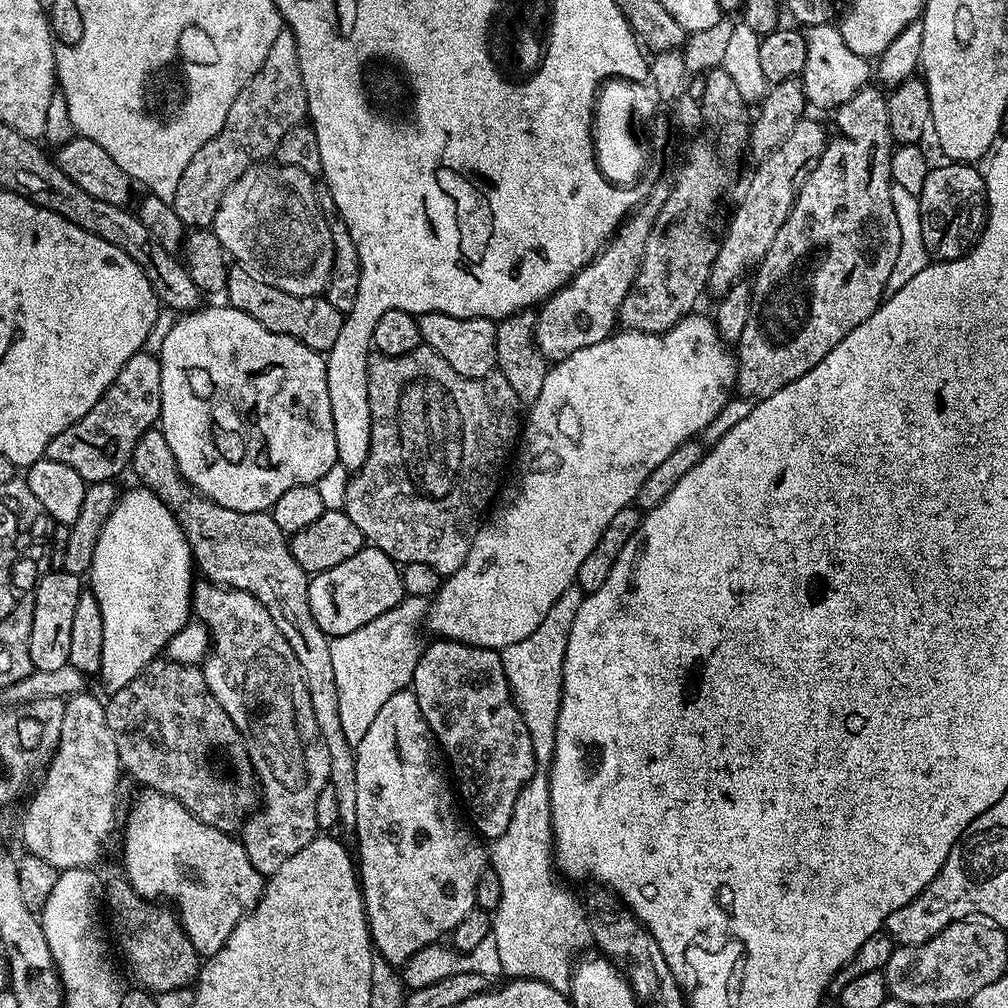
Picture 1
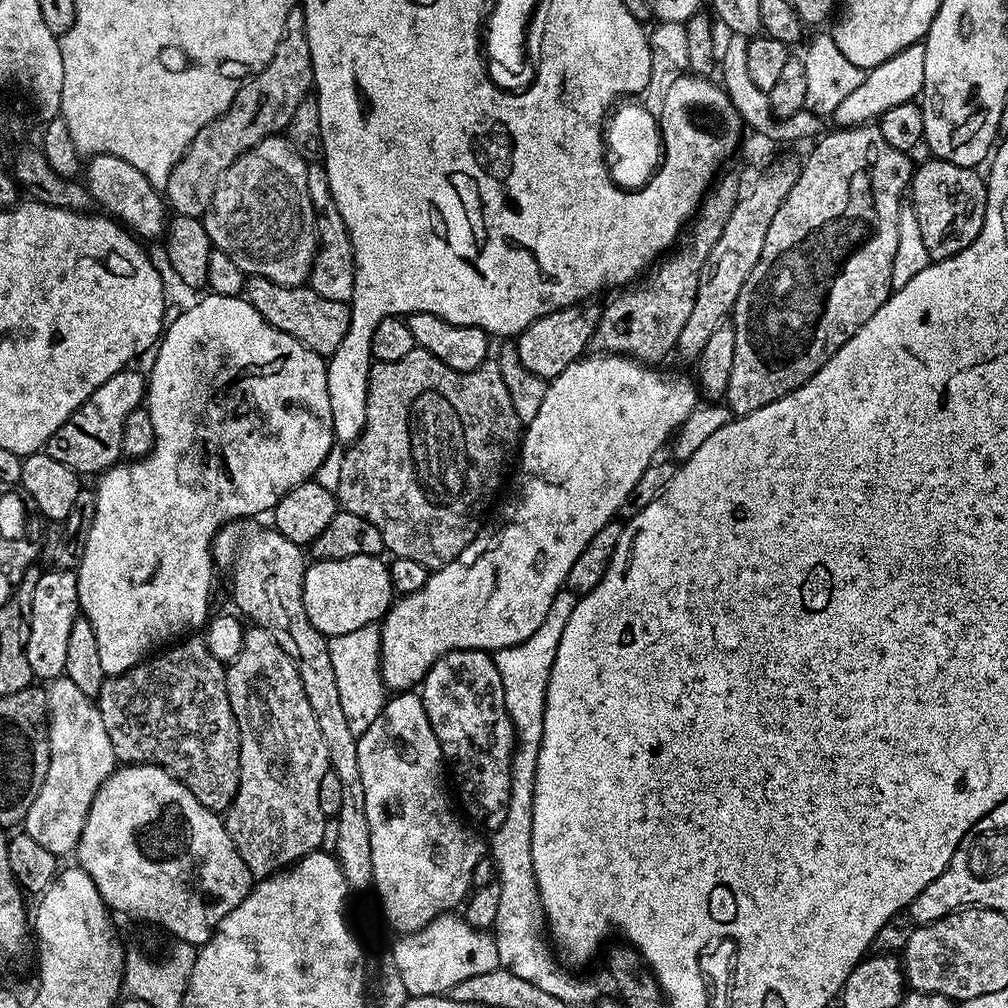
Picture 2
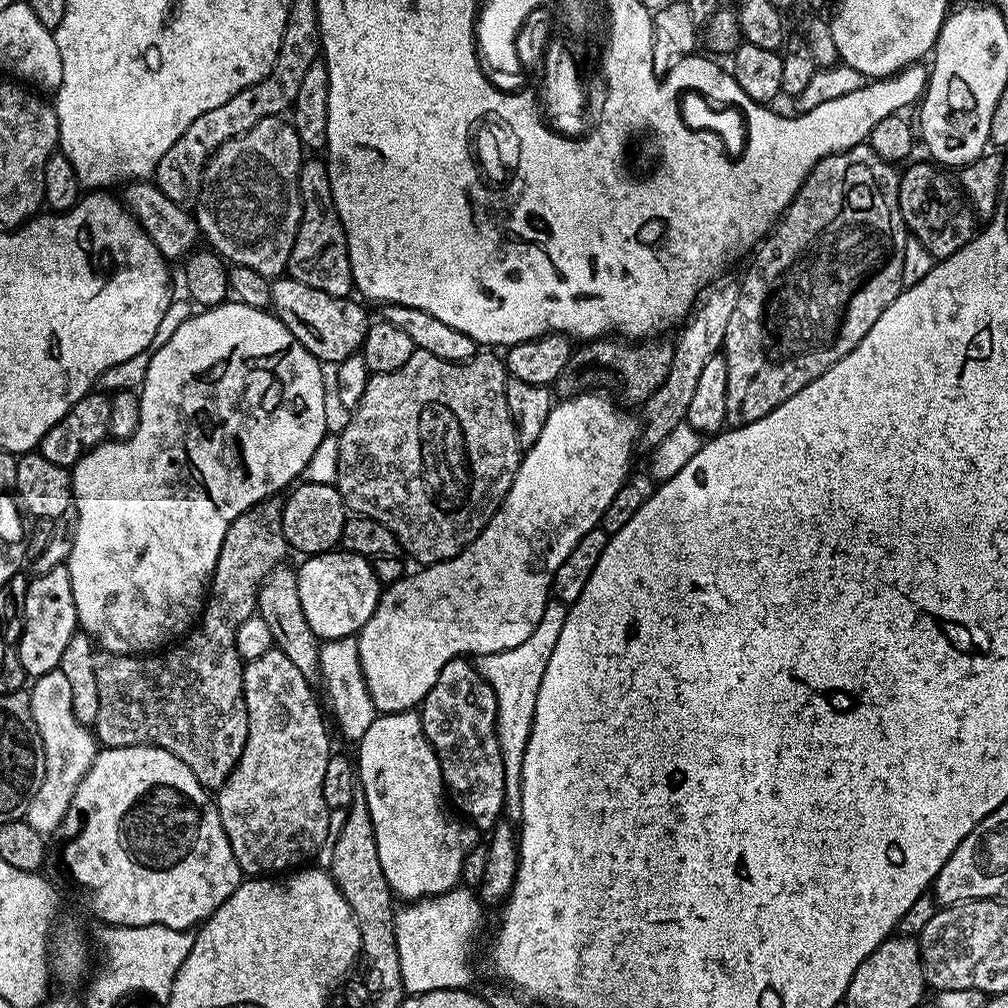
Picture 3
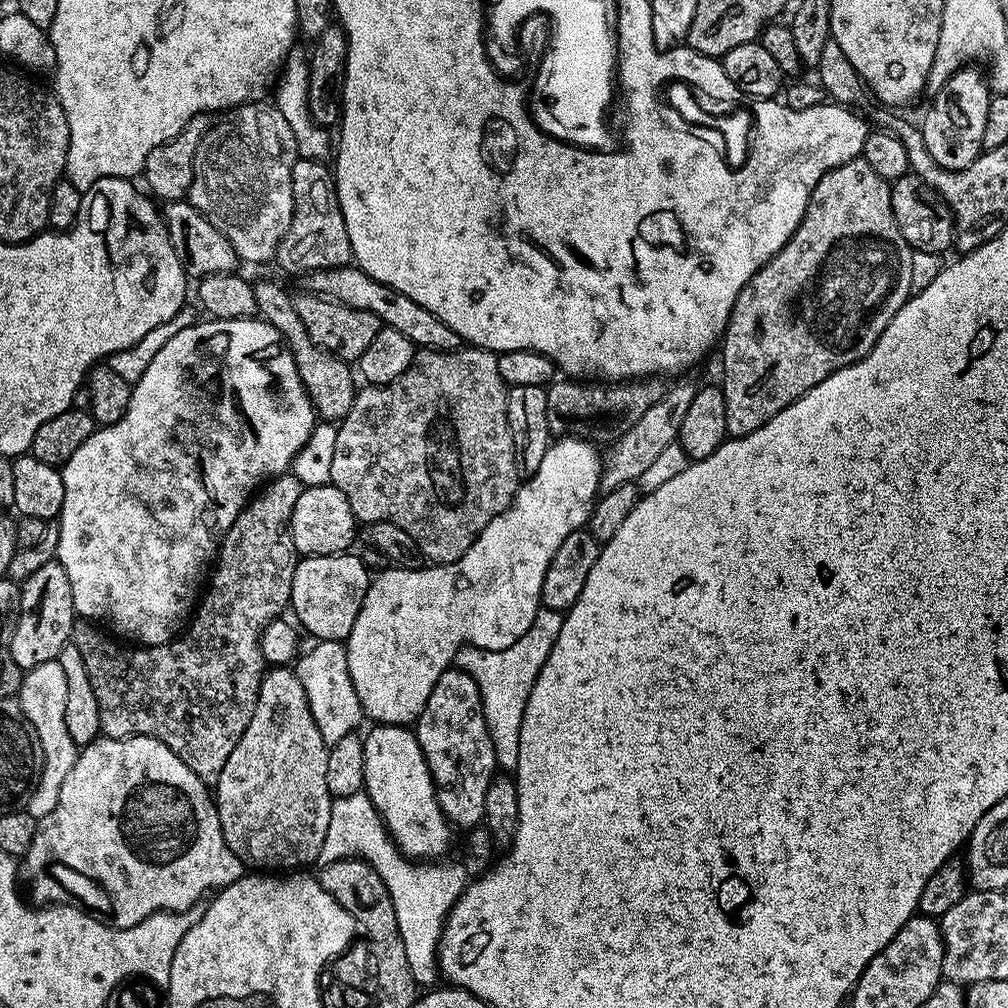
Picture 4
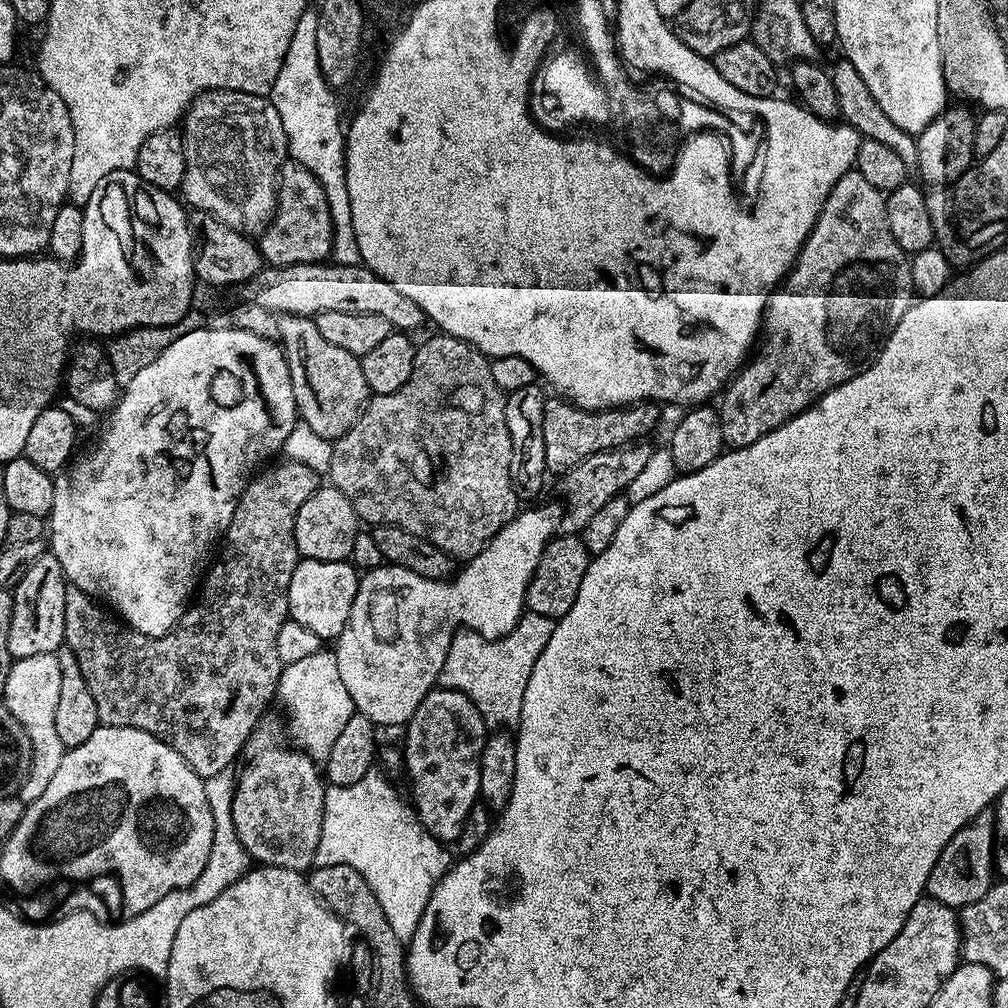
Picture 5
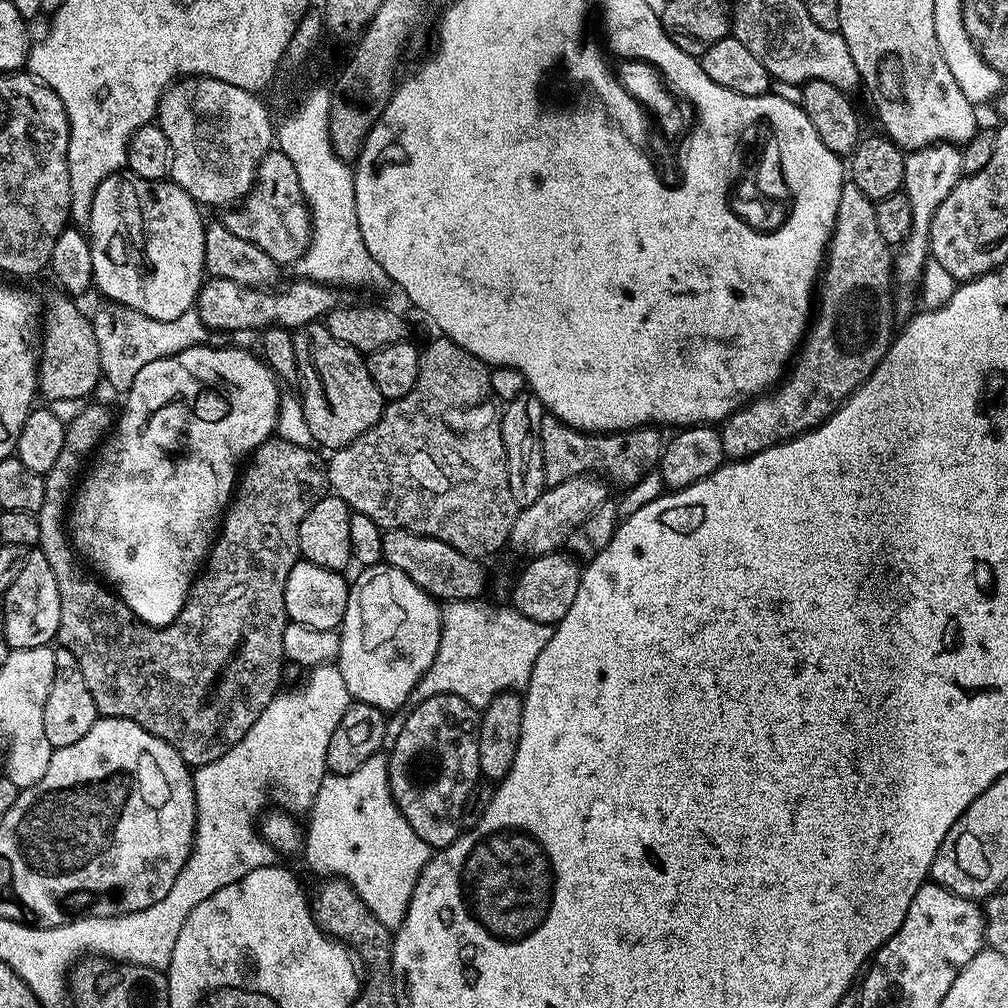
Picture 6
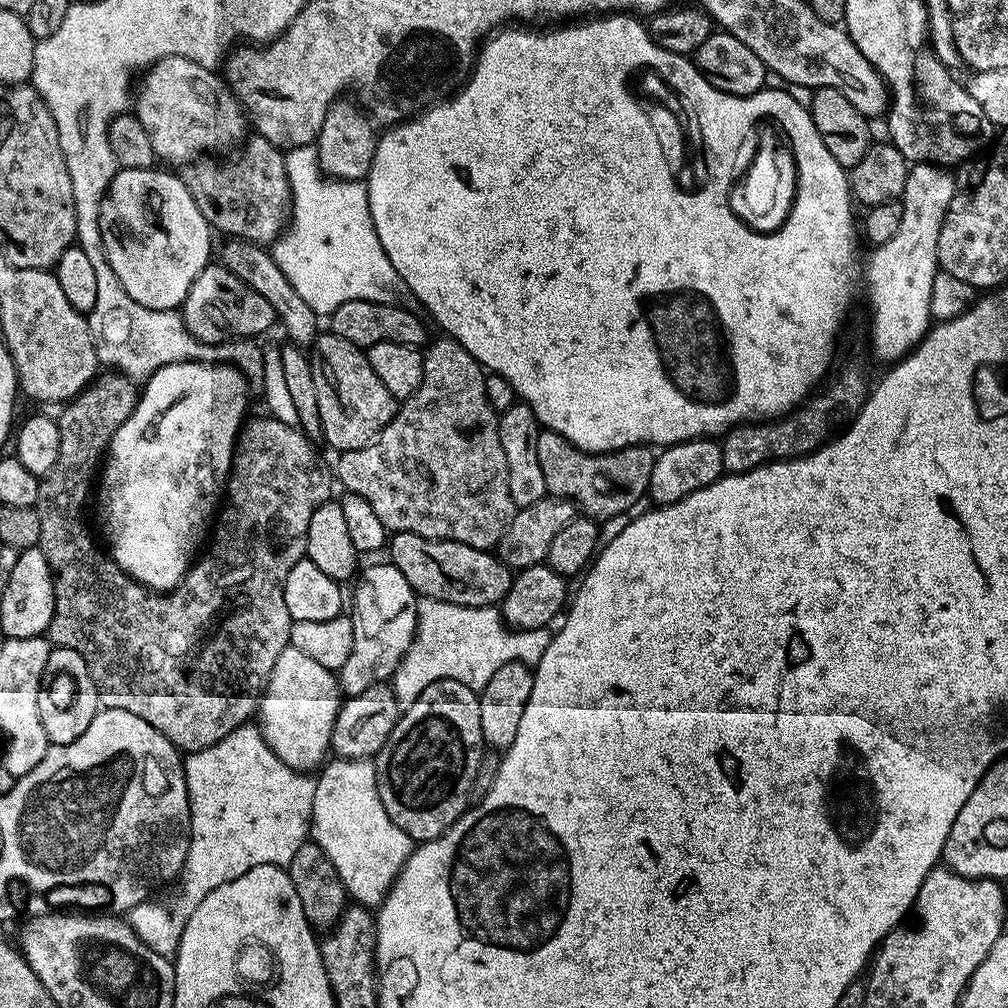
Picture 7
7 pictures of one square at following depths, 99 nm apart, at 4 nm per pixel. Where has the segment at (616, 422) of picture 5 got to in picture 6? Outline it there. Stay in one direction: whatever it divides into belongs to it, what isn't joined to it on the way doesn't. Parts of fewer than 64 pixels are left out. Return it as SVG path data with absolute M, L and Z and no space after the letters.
M546 414L540 423L544 483L551 486L575 476L595 474L609 485L621 484L621 489L627 490L643 479L645 473L651 473L659 465L666 443L665 437L660 437L660 432L659 427L645 426L627 428L624 432L593 434L581 432L579 428L572 428L557 416Z

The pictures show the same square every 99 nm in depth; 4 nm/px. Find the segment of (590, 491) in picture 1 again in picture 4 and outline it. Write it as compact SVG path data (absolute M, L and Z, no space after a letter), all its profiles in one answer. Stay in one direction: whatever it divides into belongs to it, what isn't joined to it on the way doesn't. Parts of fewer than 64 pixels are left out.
M572 434L565 435L560 439L564 438L565 440L560 440L557 444L556 441L549 443L538 470L531 473L517 488L516 497L512 499L511 506L502 514L495 516L484 527L482 534L478 534L478 538L472 543L470 550L466 550L466 554L462 554L462 558L458 558L452 564L424 566L428 568L423 568L423 566L415 568L389 566L383 572L375 573L369 579L366 598L362 598L362 610L358 614L358 618L354 618L354 630L350 630L346 641L346 662L350 666L350 682L354 682L354 690L358 694L358 702L363 715L367 719L369 716L370 719L376 720L372 722L375 722L377 725L415 725L416 719L420 717L422 710L426 706L426 698L430 698L430 690L434 690L434 682L438 682L438 678L442 678L445 670L455 661L458 649L471 646L474 648L485 648L486 650L506 650L506 646L514 646L514 642L518 642L518 638L522 638L522 634L526 634L526 630L530 630L537 612L542 607L540 603L542 578L546 578L546 570L550 567L550 558L554 558L554 554L558 554L558 546L562 546L562 541L566 539L566 534L583 529L587 525L588 516L592 513L592 505L596 503L600 492L602 456L599 451L596 453L595 446L597 447L597 445L595 443L592 443L593 445L587 444L584 441L587 439L577 438Z

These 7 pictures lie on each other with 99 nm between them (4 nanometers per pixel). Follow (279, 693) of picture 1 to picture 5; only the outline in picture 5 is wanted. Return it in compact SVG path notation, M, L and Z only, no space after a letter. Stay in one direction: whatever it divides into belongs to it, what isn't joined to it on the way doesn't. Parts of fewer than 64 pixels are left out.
M271 718L256 725L252 737L242 753L248 759L235 781L232 790L232 817L238 842L242 842L249 857L257 865L269 868L285 868L295 872L307 873L314 865L314 854L318 850L318 838L322 838L322 814L324 813L324 794L326 780L318 769L317 761L311 760L305 752L295 746L284 745L282 724Z

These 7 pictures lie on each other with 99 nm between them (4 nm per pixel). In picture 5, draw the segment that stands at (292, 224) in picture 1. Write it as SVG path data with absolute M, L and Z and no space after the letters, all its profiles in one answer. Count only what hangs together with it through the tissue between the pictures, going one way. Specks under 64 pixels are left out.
M214 90L204 92L192 101L182 117L182 135L184 138L184 157L186 170L182 185L183 199L193 209L208 212L218 222L233 228L244 236L259 237L264 226L276 213L276 189L278 173L289 159L286 130L282 130L282 118L274 110L271 99L258 94L246 94L234 90Z

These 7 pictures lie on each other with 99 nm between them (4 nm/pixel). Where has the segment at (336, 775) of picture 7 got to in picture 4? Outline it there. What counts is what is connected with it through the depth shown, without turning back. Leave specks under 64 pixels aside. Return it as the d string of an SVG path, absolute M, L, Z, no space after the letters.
M365 791L333 799L330 826L326 830L326 842L322 842L319 863L333 864L353 858L365 860L379 874L382 882L386 882L386 890L390 890L390 898L394 902L394 915L398 917L398 934L402 934L402 946L406 946L406 962L410 962L410 974L414 974L417 985L435 985L438 980L436 950L440 947L444 920L470 883L463 863L409 860L396 847L380 811L374 802L370 802Z

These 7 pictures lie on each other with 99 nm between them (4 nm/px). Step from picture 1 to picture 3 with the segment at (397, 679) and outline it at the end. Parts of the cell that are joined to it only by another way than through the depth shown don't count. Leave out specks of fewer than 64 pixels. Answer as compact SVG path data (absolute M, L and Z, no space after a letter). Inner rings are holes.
M347 636L337 640L326 640L320 645L320 679L324 684L326 708L332 711L331 723L352 742L360 741L370 730L370 726L377 718L377 710L370 698L370 690L364 681L360 655L358 654L358 639L356 636ZM328 699L328 704L327 700Z

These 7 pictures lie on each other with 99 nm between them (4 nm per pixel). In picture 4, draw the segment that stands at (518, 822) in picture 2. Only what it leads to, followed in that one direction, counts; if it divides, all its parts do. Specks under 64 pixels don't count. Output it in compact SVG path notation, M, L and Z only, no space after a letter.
M541 607L530 630L526 630L526 634L522 634L522 638L518 638L514 646L506 646L506 650L465 646L456 652L455 667L470 674L480 691L486 726L494 742L496 763L501 769L514 770L518 766L518 746L522 718L526 714L526 702L546 658L550 658L550 650L554 650L554 642L558 642L558 633L562 630L563 621L564 613L553 608Z

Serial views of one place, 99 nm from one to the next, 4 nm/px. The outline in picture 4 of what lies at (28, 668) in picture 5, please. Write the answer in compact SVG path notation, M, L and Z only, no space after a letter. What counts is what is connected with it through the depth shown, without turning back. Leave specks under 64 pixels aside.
M59 659L42 662L42 666L27 669L20 681L18 699L30 726L34 726L38 734L38 742L42 746L44 769L40 771L38 786L33 790L26 809L39 822L58 804L62 782L66 780L66 774L70 774L78 755L78 745L66 730L66 674L62 670Z

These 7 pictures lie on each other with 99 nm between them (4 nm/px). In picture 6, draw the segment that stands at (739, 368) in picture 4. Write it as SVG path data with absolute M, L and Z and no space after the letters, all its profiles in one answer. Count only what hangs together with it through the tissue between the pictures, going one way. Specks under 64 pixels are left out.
M851 182L845 183L838 202L836 228L828 239L826 259L818 281L818 303L814 308L814 319L782 382L764 395L749 399L719 425L722 450L729 461L748 460L762 450L784 444L795 436L801 436L803 432L812 431L829 420L841 404L867 382L894 339L897 324L896 300L892 297L892 288L894 252L878 230L876 205L870 198L866 198L866 194L862 194L862 190L858 190L858 186Z

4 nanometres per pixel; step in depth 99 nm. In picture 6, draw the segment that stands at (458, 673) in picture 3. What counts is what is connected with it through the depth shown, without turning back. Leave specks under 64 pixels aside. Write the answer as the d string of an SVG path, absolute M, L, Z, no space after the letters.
M442 694L434 698L426 698L421 704L415 705L411 709L412 713L404 716L404 729L402 734L398 734L398 742L394 742L394 746L387 753L388 757L388 781L390 782L390 790L394 802L398 806L398 810L406 818L406 822L410 822L410 826L414 826L414 834L418 834L418 838L422 838L422 842L426 842L434 850L439 850L450 846L460 835L462 825L462 806L466 806L466 798L470 789L476 785L477 780L481 779L480 763L478 762L478 712L477 709L471 708L462 698L451 696L450 694Z

